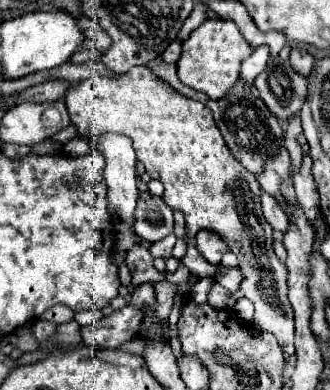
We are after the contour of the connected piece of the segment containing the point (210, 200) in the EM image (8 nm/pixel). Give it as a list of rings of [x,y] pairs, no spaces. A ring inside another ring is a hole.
[[[134,67],[130,73],[116,79],[92,77],[80,81],[64,99],[78,135],[100,129],[118,131],[134,141],[136,159],[144,163],[152,179],[164,185],[166,205],[180,209],[186,217],[189,240],[187,252],[181,259],[183,265],[199,277],[211,276],[215,266],[200,255],[195,236],[206,229],[226,241],[228,251],[238,257],[238,269],[242,271],[240,291],[254,303],[256,323],[264,331],[274,333],[284,355],[294,355],[294,313],[288,303],[288,273],[272,249],[272,227],[262,217],[260,185],[226,149],[210,117],[210,109],[174,91],[148,67]]]

